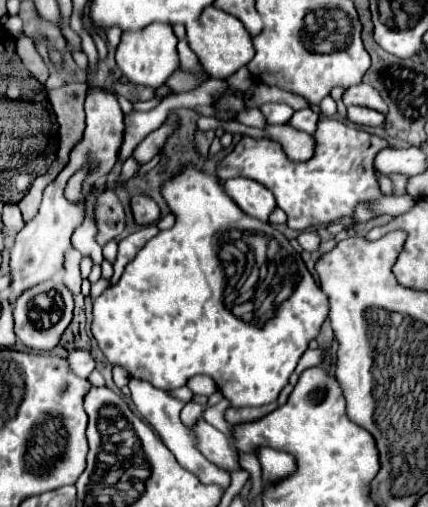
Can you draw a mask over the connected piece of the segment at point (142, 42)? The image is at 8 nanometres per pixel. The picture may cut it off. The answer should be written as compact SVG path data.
M148 25L138 33L122 33L120 45L116 49L116 63L122 69L122 73L128 77L128 81L138 85L160 87L178 67L176 43L178 39L172 33L170 25Z

